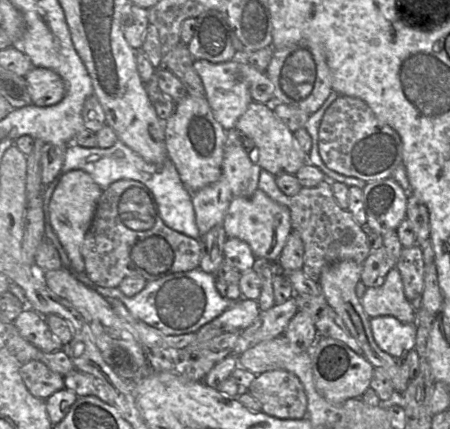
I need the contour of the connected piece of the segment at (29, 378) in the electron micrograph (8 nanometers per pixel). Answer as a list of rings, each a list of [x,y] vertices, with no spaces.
[[[31,360],[19,370],[28,391],[34,397],[47,400],[53,393],[65,388],[64,376],[51,371],[40,360]]]

